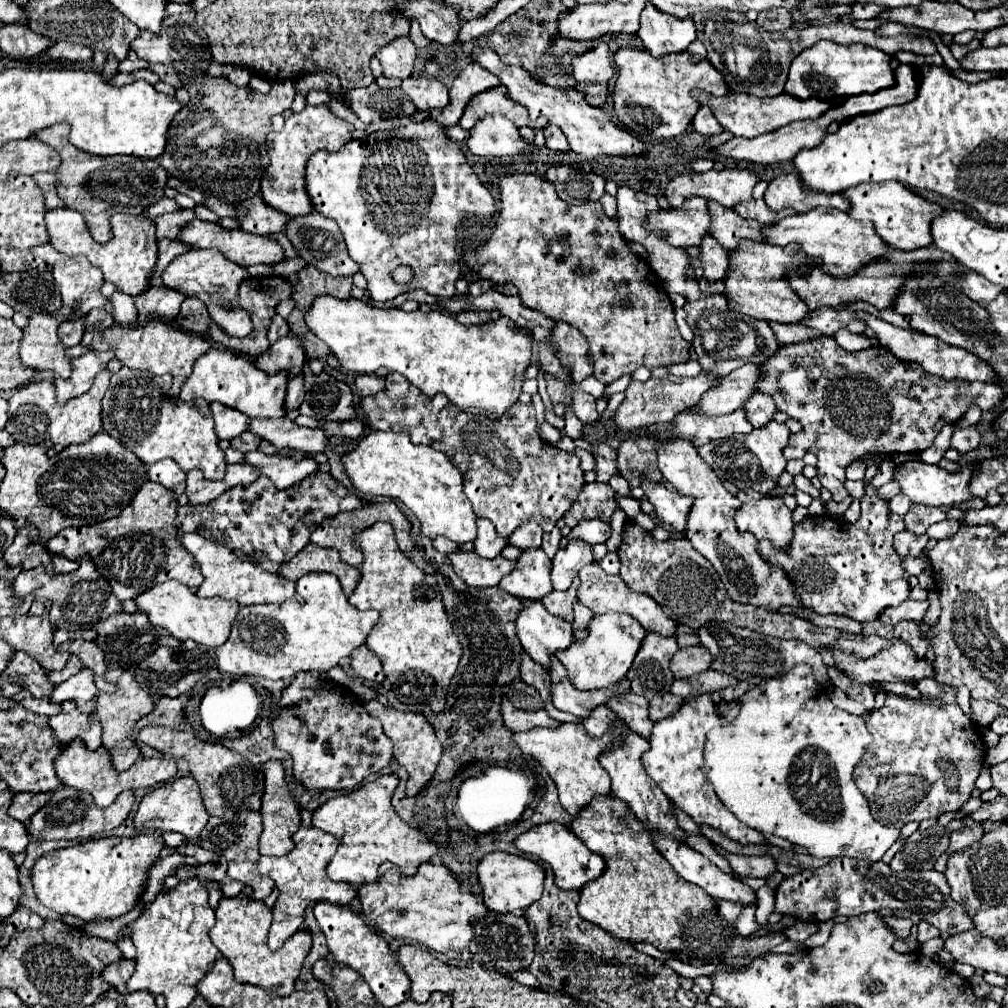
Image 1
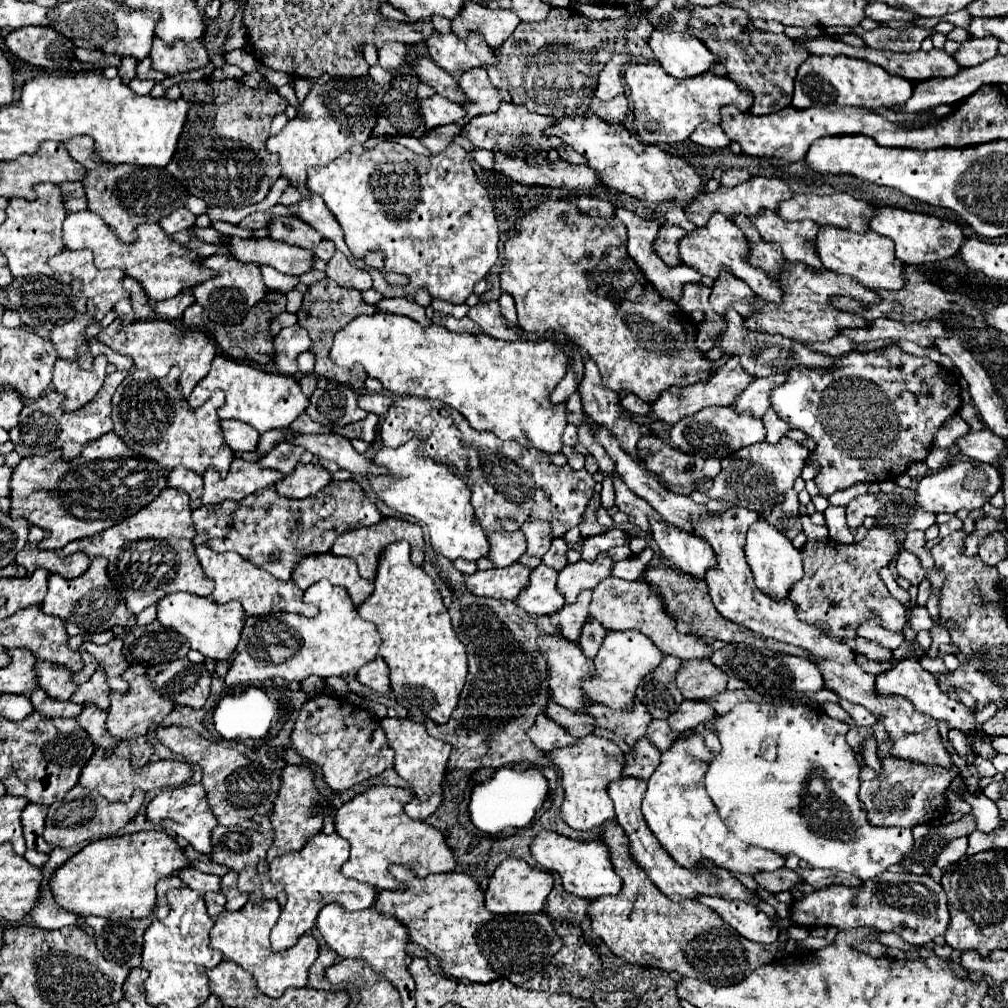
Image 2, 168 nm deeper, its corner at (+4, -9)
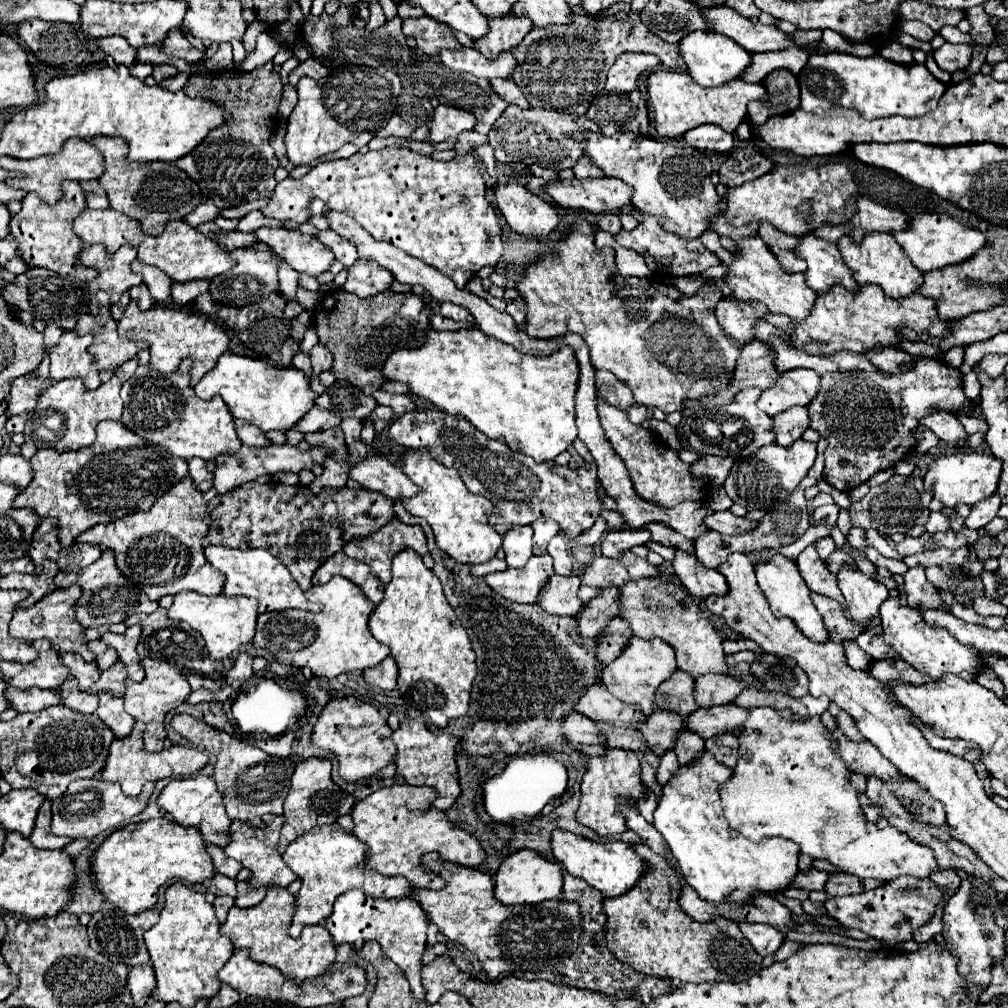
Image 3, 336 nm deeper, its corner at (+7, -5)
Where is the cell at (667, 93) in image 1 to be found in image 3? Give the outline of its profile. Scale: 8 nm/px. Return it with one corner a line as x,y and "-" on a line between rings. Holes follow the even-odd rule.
652,72
646,80
648,100
654,110
654,128
658,136
682,136
690,128
700,124
716,124
726,132
734,132
746,116
746,104
750,100
766,100
766,88
762,84
748,84
732,80
714,88
702,88
690,80
684,72

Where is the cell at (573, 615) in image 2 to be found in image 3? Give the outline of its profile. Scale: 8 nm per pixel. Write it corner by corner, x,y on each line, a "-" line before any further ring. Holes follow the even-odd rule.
604,588
574,616
578,634
584,638
594,638
602,630
602,624
614,616
618,616
618,588

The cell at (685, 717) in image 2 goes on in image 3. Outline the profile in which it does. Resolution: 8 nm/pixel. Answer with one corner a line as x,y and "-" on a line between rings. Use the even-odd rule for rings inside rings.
722,704
690,712
684,718
684,724
688,730
696,732
698,736
712,738
718,734
736,732
738,728
742,728
744,720
746,720
746,708
738,708
734,704

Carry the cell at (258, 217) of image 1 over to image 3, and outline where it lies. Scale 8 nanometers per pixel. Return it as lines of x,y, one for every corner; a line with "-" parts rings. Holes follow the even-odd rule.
324,230
324,232
318,232
316,238
318,238
318,240
336,256
336,260
342,262
346,268
358,260
358,256
356,256
356,252
354,252
354,244
350,244
348,240
342,240
342,236
338,236
336,232

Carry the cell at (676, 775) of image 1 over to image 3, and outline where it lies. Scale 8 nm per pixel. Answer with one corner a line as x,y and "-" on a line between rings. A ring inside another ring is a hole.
706,748
698,754
698,758
692,764
680,766
678,772
668,780
668,784
662,788
662,796
658,800
658,806
654,810
654,828
664,836
668,842
672,854
676,856
680,870
686,878
686,882
706,900
718,902
718,900
730,900
730,902
746,902
752,898
756,890
760,892
774,892
784,890
792,882
792,878
798,872
798,846
790,844
790,840
762,840
762,842
750,842
740,834
734,834
722,816
720,796
718,788
724,780
730,778
730,768
724,766
710,754

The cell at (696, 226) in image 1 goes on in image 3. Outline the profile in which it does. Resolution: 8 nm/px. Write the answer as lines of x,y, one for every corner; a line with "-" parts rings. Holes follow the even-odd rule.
750,236
736,242
738,250
732,252
732,262
724,264
728,266
728,274
722,278
730,288
732,296
738,300
756,300
766,304
770,312
786,314
794,320
804,320
810,314
810,308
816,300
816,292
806,288
806,282
802,280
802,274
786,274
776,256
766,248
762,238

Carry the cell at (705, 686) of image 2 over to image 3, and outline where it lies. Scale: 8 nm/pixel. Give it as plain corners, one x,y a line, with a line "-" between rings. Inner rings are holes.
704,674
694,678
694,698
698,706
710,708
714,704
732,702
746,686
728,674

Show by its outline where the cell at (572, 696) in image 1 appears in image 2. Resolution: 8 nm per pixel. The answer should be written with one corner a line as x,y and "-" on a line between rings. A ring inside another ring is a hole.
635,702
633,712
611,710
611,708
603,708
595,712
595,726
611,730
619,738
623,738
629,746
635,746
637,740
645,736
651,720
653,718
647,714
647,710
639,702

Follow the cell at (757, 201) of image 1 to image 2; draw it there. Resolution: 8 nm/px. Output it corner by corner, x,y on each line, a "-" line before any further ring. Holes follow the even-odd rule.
763,210
761,214
753,216
751,222
761,232
763,240
773,240
781,246
787,262
799,262
817,272
825,270
817,252
813,252
813,236
817,236
819,226
811,220
785,222
777,214

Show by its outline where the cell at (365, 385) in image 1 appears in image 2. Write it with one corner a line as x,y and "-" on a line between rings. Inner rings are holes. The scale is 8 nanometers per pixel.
383,394
359,396
359,408
373,412
373,414
379,414
379,416
385,416
385,412
389,410
391,404
393,404
393,400
389,396
383,396

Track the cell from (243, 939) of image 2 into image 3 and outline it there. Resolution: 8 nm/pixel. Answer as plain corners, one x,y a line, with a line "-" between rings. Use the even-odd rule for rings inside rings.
268,887
264,902
254,908
236,908
232,906
228,912
226,922
220,926
220,932
230,938
232,946
250,950
250,958
268,964
272,968
278,968
284,976
290,978
290,982
300,984
308,978
320,976
328,970
328,966
336,958
336,946
330,940
330,934
324,926
306,926
302,930
300,938
288,936
290,926
290,912
294,908
294,896
286,892
284,888

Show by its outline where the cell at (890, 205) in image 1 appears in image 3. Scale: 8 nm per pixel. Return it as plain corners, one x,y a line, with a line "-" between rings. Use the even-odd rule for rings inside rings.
916,214
916,216
910,216
904,230
890,232
890,234
900,244
904,254
912,260
912,264
916,268
920,268
922,272
934,270
934,268
944,268
948,264
958,264
958,262
970,258
974,252
978,252
978,248
982,248
986,244
986,238
980,230
964,226
964,224
960,224
958,220
954,220
946,214

